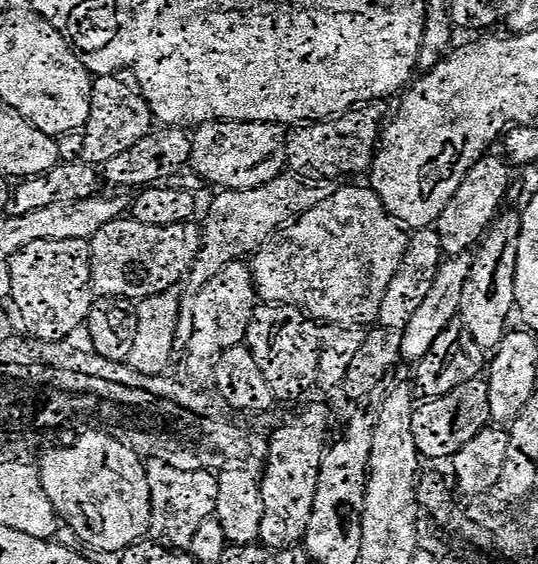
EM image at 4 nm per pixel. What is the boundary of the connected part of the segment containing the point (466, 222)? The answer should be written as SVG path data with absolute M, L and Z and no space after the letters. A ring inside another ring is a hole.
M494 153L483 155L479 163L468 173L464 185L456 188L448 214L441 224L441 227L443 226L440 232L442 246L451 256L461 256L469 252L469 247L476 246L485 237L486 230L493 225L502 203L507 202L511 182L511 164L505 158L497 159Z

